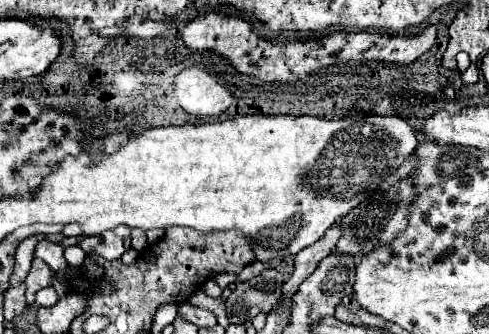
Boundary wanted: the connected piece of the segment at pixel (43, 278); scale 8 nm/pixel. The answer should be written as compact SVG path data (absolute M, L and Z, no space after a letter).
M33 259L31 271L25 279L25 299L27 299L27 307L31 307L35 303L35 293L43 287L51 287L55 281L55 273L49 269L49 265L41 259Z

